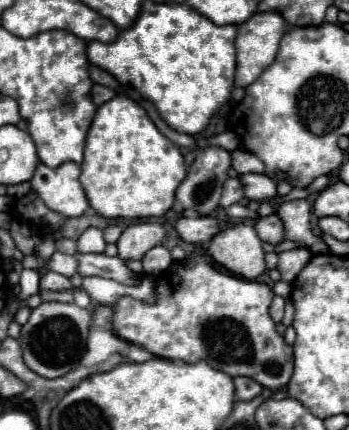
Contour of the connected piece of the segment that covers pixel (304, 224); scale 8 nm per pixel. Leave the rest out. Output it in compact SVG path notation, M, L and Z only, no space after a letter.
M300 199L300 201L282 203L278 207L278 217L284 223L286 239L298 243L300 247L310 249L314 255L316 255L316 251L330 253L330 247L322 241L322 237L318 239L310 229L310 205L308 205L308 201Z

